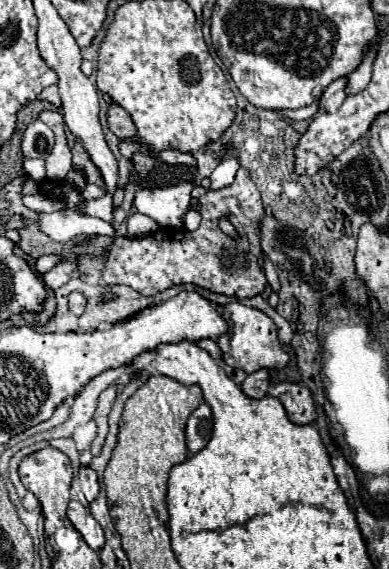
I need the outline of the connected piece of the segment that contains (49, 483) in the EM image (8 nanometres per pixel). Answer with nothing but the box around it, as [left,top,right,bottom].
[19,446,73,540]

